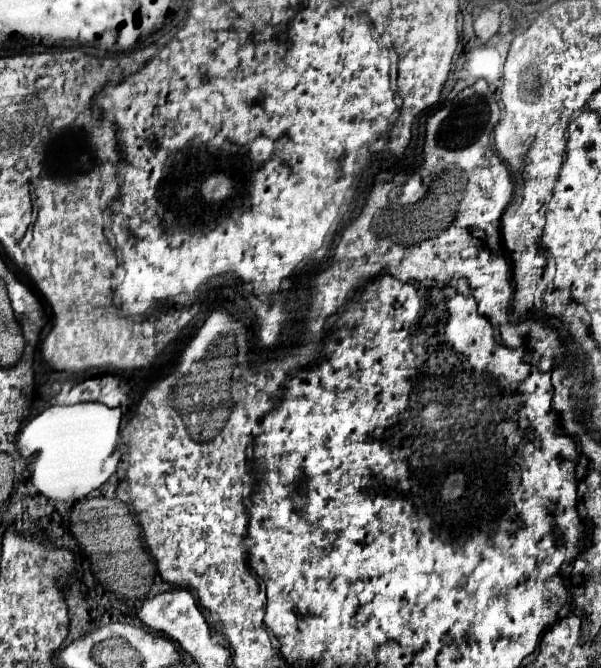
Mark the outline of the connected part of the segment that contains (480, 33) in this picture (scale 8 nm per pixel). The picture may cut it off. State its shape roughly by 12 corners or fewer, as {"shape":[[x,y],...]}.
{"shape":[[484,10],[474,20],[474,32],[488,42],[500,28],[500,16]]}

